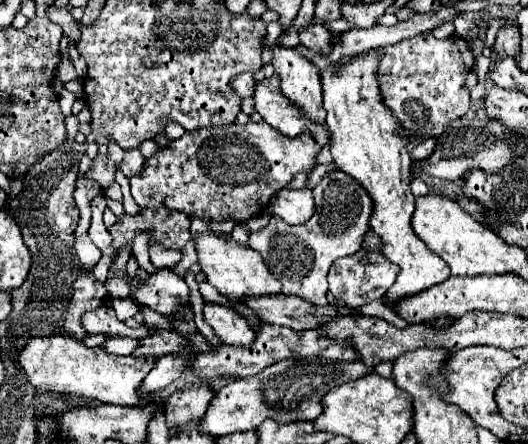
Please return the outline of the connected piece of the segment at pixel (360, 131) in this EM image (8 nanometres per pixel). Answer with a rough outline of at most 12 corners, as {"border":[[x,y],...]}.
{"border":[[368,50],[324,70],[336,168],[372,198],[400,266],[384,304],[448,280],[412,230],[408,142]]}

